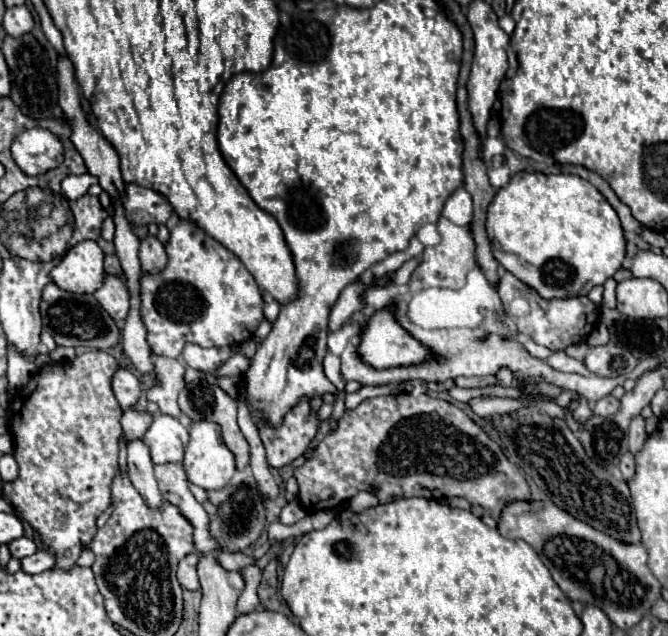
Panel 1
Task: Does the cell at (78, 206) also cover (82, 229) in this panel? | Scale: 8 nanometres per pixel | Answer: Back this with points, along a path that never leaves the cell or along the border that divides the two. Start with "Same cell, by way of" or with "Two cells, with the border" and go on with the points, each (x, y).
Same cell, by way of (79, 218)

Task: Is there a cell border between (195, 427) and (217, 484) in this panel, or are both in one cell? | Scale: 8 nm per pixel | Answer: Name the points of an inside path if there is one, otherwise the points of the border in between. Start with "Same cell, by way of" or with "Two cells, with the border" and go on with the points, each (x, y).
Same cell, by way of (216, 476)

